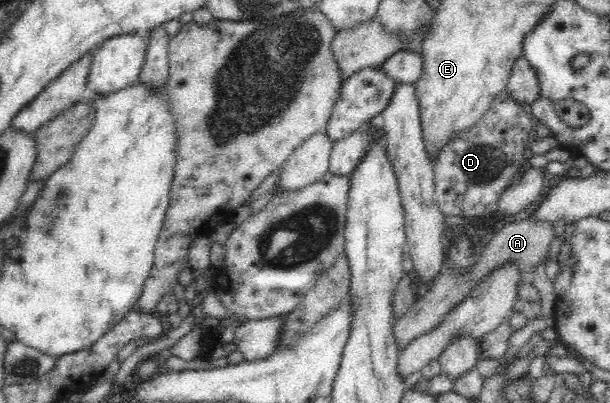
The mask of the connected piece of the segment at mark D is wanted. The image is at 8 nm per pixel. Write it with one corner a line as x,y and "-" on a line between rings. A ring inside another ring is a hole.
500,92
484,117
441,149
433,164
435,198
446,216
478,218
496,214
504,187
524,163
529,133
536,126
527,107

